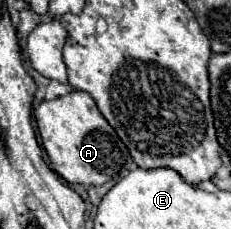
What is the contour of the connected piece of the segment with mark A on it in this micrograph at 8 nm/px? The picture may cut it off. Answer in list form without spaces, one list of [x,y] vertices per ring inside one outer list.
[[[71,91],[63,97],[43,101],[35,111],[35,121],[43,147],[49,155],[51,169],[59,173],[67,183],[103,185],[119,179],[129,169],[131,155],[125,143],[117,137],[113,127],[99,113],[93,97],[85,91]]]

